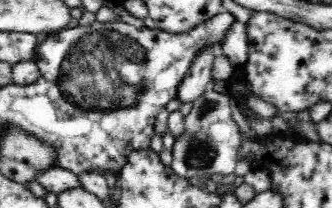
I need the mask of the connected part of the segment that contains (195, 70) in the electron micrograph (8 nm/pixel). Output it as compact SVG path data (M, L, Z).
M204 46L202 52L198 52L198 56L194 56L194 62L188 67L188 72L177 91L177 97L181 103L193 102L210 89L213 82L211 72L217 53L218 47Z

